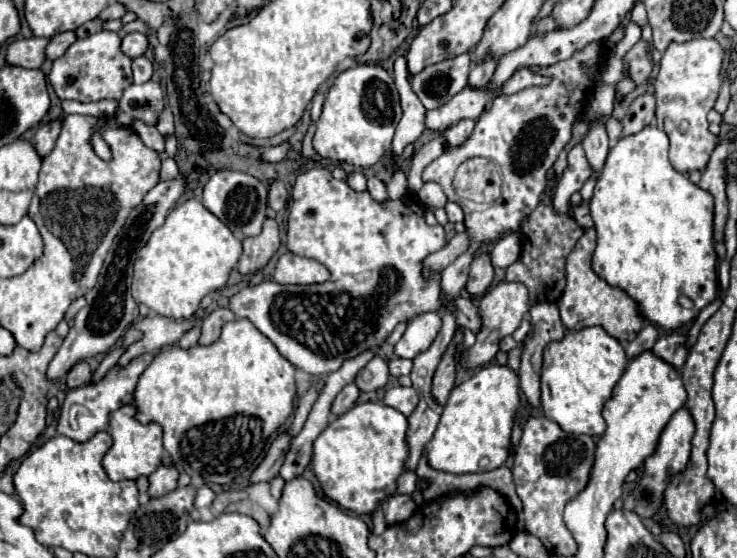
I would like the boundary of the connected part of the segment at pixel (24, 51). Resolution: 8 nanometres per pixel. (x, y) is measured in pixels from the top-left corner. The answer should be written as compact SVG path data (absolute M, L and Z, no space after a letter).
M22 38L8 44L6 64L22 66L22 68L40 68L44 62L44 48L48 38Z

